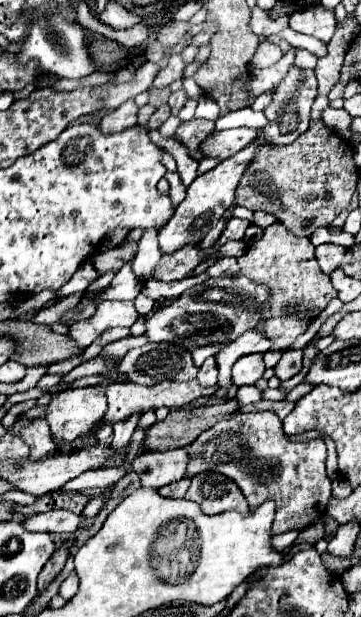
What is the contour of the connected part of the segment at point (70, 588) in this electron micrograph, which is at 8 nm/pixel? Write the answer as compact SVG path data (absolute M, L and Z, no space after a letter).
M72 572L72 574L62 582L62 586L60 586L60 596L62 596L64 600L70 600L70 598L76 594L76 590L78 590L78 576Z

